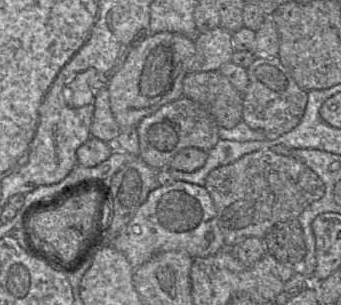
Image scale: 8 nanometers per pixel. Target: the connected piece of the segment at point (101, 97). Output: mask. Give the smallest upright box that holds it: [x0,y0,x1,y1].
[90,87,121,142]

